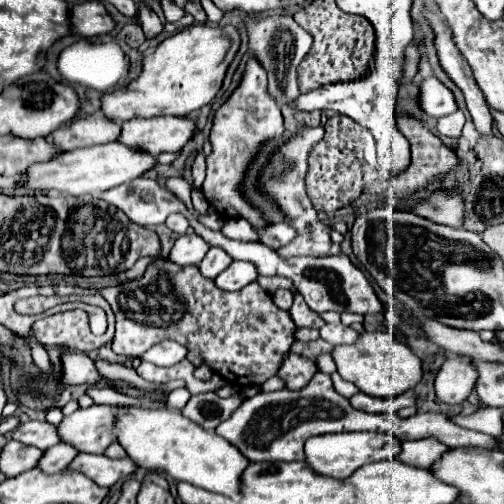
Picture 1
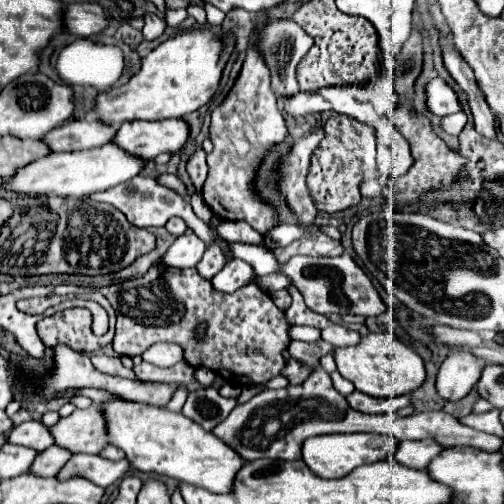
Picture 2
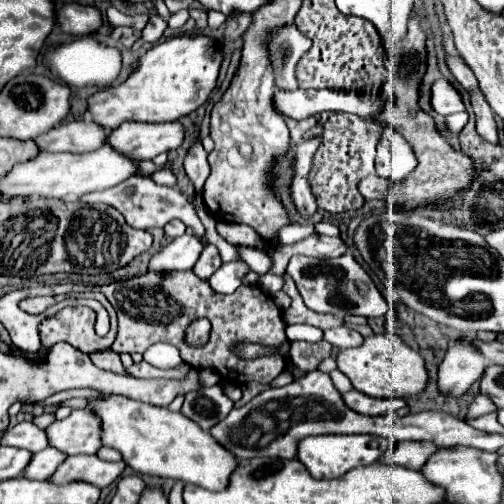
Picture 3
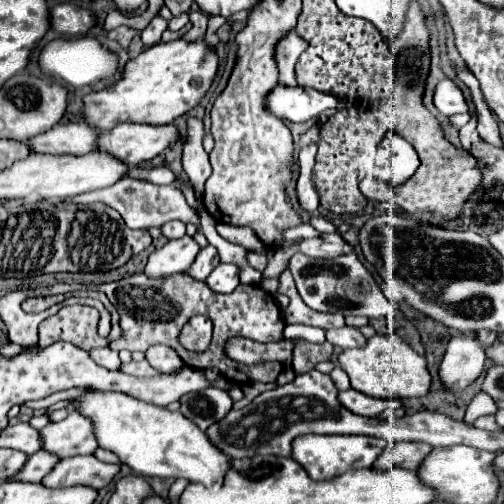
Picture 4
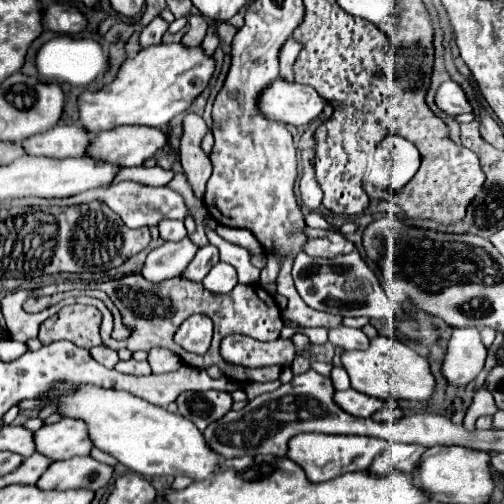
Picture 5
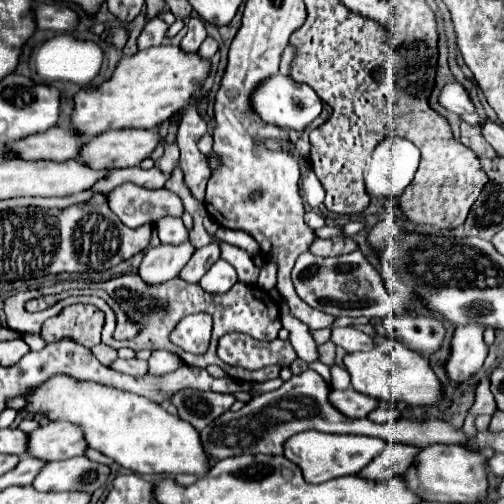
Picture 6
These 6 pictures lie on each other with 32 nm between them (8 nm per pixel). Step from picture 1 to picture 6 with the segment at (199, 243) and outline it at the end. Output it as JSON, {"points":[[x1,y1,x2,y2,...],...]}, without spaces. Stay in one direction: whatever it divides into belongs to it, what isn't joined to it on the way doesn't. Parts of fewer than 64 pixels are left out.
{"points":[[190,240,174,246,174,244,160,244,158,248,150,248,140,264,138,274,148,284,162,284,172,280,180,274,180,270,188,264,194,254,194,246]]}

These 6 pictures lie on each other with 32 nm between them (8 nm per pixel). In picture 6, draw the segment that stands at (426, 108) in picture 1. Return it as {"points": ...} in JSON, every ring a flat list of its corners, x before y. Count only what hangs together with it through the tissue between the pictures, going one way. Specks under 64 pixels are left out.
{"points":[[448,82,442,90,440,90,440,96,438,96,438,102,440,106,444,106,446,110,454,112,454,114,468,114,468,112,476,112,468,92,462,88,462,84,458,82]]}

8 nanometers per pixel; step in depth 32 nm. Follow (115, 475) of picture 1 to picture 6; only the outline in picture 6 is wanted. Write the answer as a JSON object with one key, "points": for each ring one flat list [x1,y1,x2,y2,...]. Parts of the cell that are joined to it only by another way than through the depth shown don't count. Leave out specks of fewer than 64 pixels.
{"points":[[76,456,60,462,48,462,44,472,36,476,32,486,40,492,64,492,82,490,94,492,106,484,110,476,110,466,92,462,86,456]]}

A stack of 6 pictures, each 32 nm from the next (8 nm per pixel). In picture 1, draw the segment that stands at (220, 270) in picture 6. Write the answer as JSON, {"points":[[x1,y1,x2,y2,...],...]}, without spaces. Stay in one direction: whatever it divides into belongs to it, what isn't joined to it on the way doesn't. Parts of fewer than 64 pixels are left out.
{"points":[[234,260,224,272,220,272,220,276,214,278,216,286,222,290,240,290,246,284,254,282,258,278,258,268,252,262,242,262,242,260]]}

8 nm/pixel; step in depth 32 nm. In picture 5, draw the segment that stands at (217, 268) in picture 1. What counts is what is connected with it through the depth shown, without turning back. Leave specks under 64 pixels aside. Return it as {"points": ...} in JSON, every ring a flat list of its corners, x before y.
{"points":[[208,244,208,246,204,246,204,248,198,250,198,254,192,260,192,264,184,270,182,276,200,282,200,280,204,280,204,276,210,272,210,268,216,262,218,262,218,248,212,246,212,244]]}

